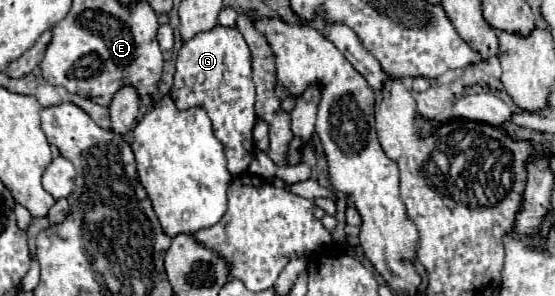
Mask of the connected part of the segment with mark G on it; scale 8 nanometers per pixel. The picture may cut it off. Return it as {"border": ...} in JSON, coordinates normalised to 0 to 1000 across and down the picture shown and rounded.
{"border":[[[387,88],[380,108],[366,108],[344,135],[337,135],[323,182],[319,182],[319,236],[315,236],[315,270],[308,291],[308,331],[323,372],[341,372],[344,358],[369,365],[380,412],[384,412],[384,453],[405,500],[409,527],[409,574],[416,588],[434,588],[449,568],[456,527],[459,527],[459,486],[452,466],[463,385],[459,385],[459,284],[452,270],[452,182],[449,155],[431,115],[427,95],[402,95]]]}

